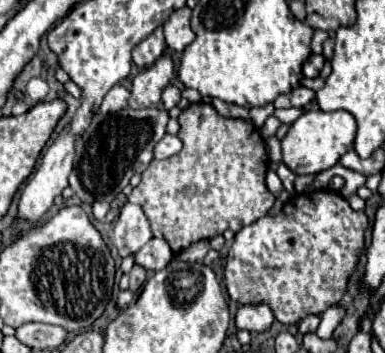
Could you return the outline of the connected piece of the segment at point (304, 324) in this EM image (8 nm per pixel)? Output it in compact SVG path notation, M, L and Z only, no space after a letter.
M309 314L307 318L303 318L303 320L299 322L299 332L301 332L301 334L315 332L315 330L317 330L317 326L319 326L319 322L321 322L321 318L319 318L319 316L315 316L315 314Z

